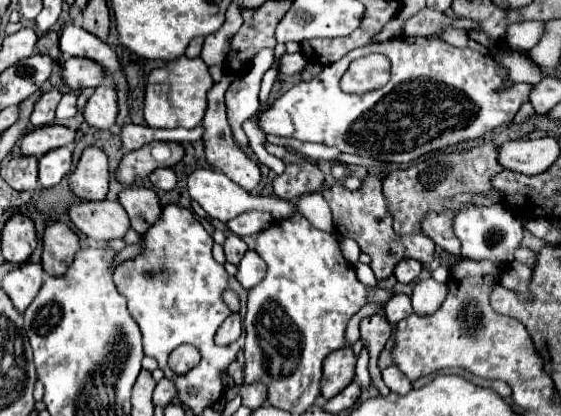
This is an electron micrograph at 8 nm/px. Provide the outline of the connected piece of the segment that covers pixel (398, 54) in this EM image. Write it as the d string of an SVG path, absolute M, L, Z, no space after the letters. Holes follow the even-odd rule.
M397 37L387 43L369 43L361 49L353 49L343 59L327 65L319 77L311 81L299 81L287 93L277 97L273 105L261 115L261 129L265 133L293 137L299 141L323 143L329 147L337 147L343 153L355 153L361 157L375 157L387 163L409 163L419 159L425 153L439 151L463 141L481 139L485 133L493 131L499 125L511 123L519 107L529 101L529 93L533 85L529 83L513 83L505 87L505 91L497 91L507 83L507 69L497 63L493 57L487 59L483 53L475 53L473 49L455 49L451 45L443 45L439 39L429 37ZM369 53L383 53L391 61L391 79L385 87L373 89L361 95L345 93L339 87L341 75L347 71L349 63L357 57Z

